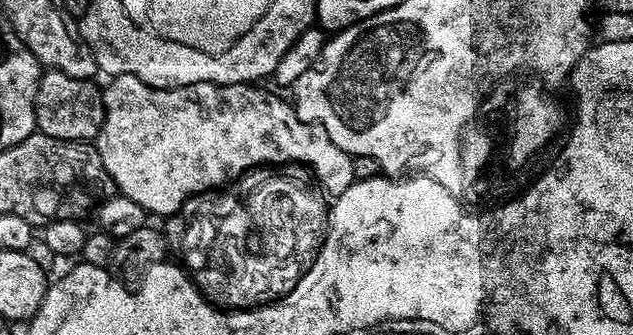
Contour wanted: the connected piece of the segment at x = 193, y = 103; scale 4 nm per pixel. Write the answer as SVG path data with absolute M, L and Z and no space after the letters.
M120 74L109 83L102 94L106 117L96 137L96 147L115 189L121 195L132 198L132 202L151 217L170 217L181 210L186 200L213 193L229 185L229 180L261 164L310 167L317 187L330 198L344 194L344 190L355 182L354 157L340 150L340 146L328 138L319 124L309 124L300 119L289 99L281 100L265 92L262 86L193 84L183 88L150 88L132 74Z

